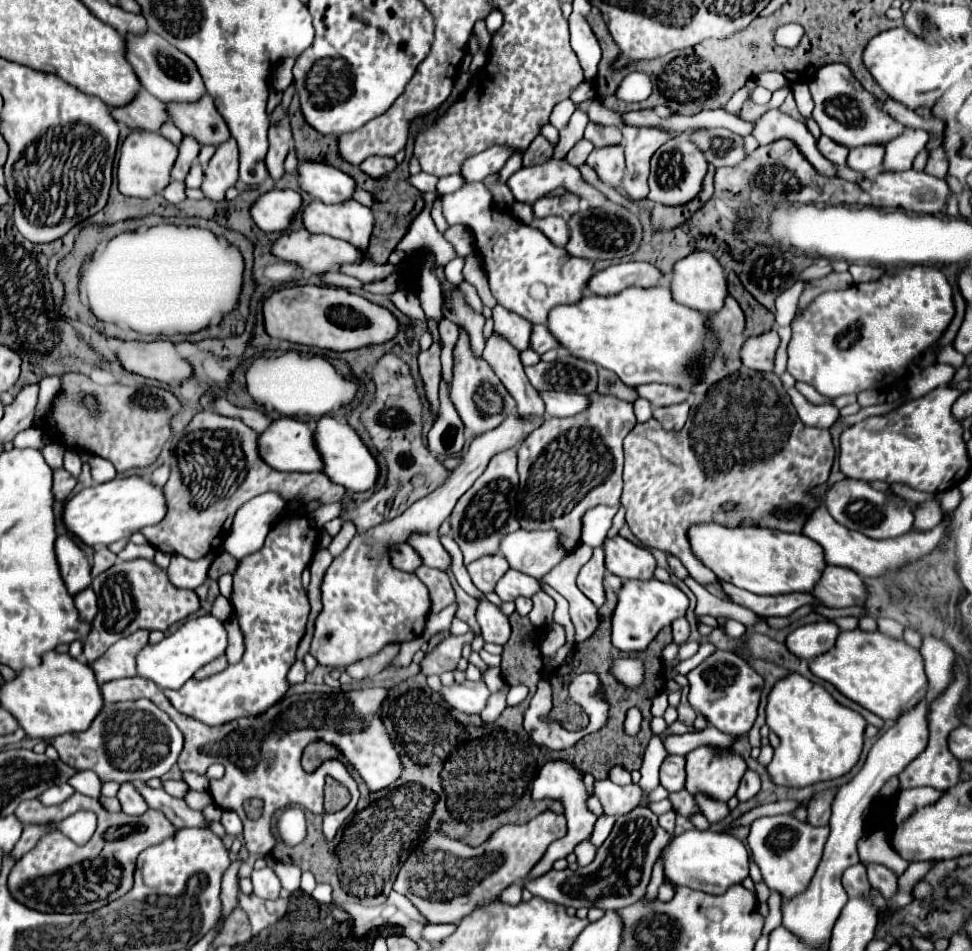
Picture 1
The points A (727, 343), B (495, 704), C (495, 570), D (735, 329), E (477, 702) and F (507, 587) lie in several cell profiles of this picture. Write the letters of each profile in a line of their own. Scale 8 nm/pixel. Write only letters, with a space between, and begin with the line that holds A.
A D
B
C
E
F

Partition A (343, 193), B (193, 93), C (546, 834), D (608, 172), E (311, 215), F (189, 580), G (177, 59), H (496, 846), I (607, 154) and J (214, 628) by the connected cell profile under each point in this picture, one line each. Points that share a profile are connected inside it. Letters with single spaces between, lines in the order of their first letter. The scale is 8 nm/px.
A
B G
C H
D I
E
F
J

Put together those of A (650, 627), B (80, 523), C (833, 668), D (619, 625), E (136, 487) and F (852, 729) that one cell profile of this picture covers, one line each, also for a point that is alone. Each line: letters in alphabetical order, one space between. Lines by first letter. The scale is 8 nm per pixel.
A D
B E
C
F

